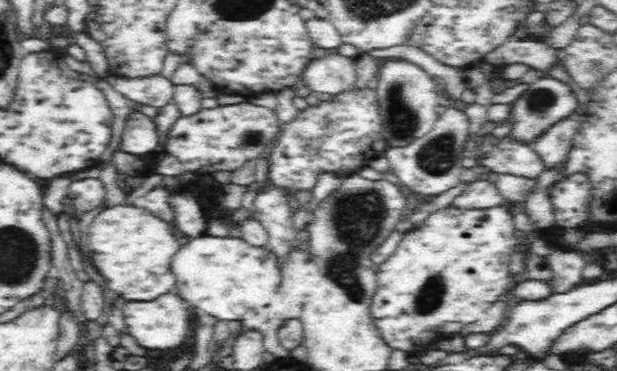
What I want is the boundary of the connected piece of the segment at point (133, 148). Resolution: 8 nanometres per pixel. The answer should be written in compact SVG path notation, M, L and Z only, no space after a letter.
M131 111L123 127L122 150L138 155L153 152L159 143L157 125L153 120L141 111Z

